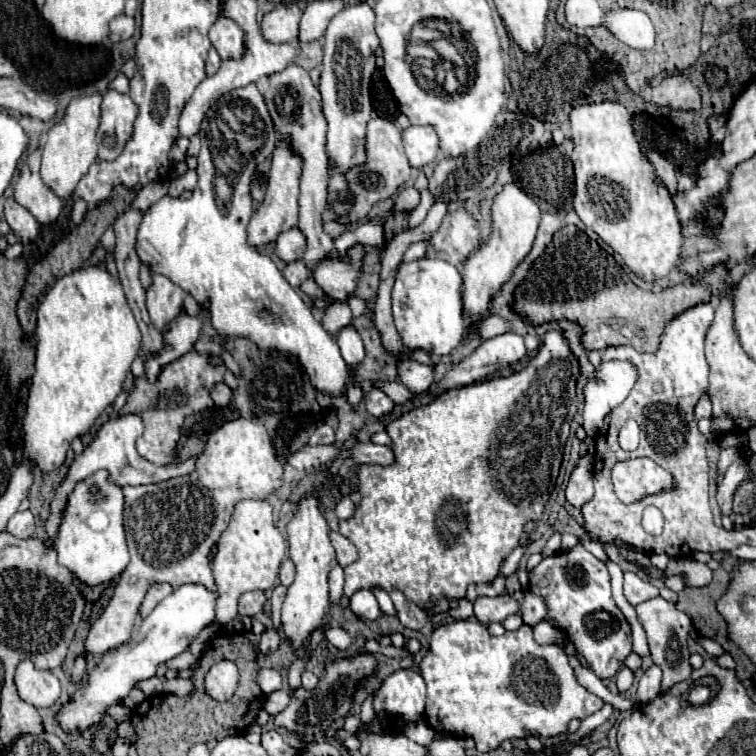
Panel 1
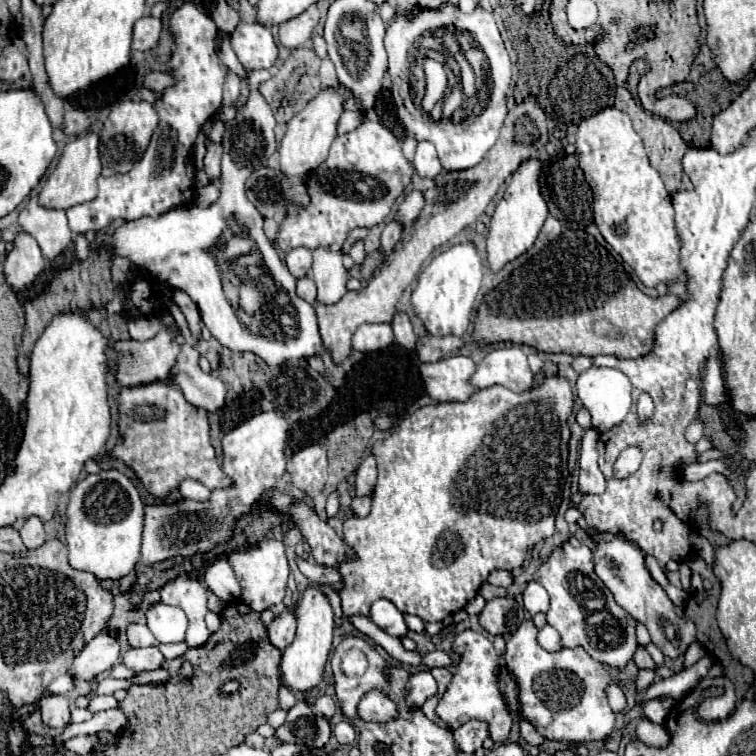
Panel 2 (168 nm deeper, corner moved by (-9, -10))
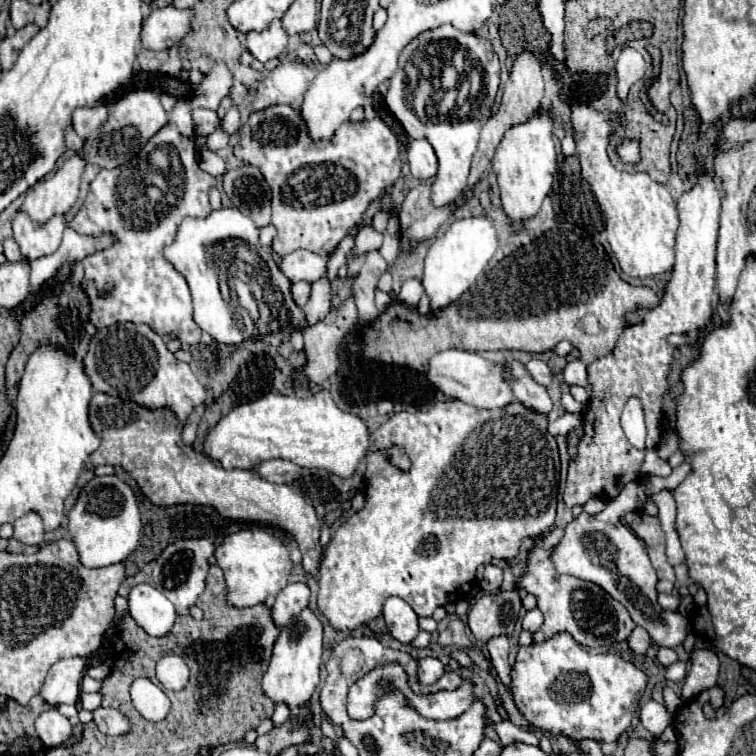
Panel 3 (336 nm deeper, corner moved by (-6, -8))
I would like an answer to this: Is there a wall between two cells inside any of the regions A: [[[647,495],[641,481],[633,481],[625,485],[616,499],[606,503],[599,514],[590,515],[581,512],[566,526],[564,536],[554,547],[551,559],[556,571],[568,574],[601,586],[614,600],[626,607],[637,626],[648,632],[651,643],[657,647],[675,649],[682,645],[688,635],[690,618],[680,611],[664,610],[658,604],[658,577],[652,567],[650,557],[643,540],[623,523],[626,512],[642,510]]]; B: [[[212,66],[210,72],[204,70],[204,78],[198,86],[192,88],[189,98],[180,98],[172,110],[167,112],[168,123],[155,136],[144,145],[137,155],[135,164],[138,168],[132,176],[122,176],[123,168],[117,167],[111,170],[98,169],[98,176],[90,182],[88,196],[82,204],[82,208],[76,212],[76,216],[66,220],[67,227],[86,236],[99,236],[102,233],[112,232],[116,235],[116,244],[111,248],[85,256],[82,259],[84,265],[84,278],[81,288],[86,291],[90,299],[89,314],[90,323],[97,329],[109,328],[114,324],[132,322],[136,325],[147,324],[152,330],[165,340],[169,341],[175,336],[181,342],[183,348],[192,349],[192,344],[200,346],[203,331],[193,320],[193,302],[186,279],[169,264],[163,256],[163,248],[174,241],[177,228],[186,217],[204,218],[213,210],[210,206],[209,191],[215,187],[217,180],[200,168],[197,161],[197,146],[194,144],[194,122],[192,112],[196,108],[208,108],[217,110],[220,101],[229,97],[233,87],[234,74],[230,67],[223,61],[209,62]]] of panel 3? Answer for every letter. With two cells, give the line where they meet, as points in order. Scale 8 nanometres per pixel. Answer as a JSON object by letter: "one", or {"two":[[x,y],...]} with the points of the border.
{"A":"one","B":"one"}

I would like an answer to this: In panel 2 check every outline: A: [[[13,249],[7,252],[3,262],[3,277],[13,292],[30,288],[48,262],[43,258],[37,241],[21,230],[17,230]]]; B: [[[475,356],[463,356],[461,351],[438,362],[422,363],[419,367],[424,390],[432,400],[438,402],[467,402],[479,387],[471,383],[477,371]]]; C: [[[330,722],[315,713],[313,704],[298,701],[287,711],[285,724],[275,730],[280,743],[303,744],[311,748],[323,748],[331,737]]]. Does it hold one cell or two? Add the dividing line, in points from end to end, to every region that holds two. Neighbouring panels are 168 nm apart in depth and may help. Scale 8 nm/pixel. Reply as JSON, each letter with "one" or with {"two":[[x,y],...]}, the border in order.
{"A":"one","B":"one","C":"one"}

